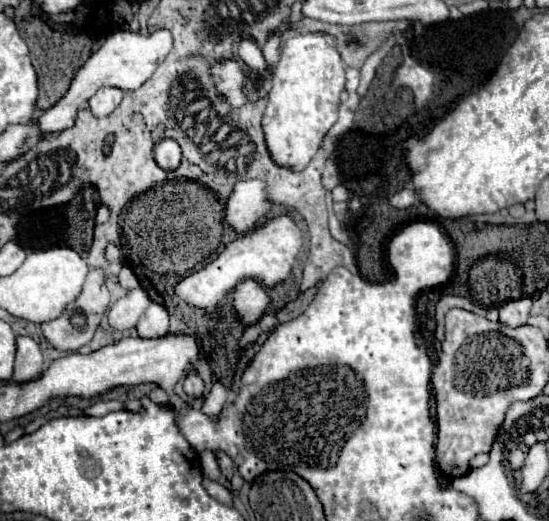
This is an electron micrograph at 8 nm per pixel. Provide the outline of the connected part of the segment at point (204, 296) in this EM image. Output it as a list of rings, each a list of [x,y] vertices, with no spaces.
[[[289,215],[273,217],[273,219],[265,221],[261,227],[257,227],[255,231],[249,231],[247,235],[231,241],[213,263],[209,263],[207,267],[203,267],[197,273],[185,277],[175,287],[175,293],[189,305],[203,307],[205,311],[215,313],[217,301],[221,301],[225,297],[225,293],[233,291],[235,285],[247,277],[261,279],[261,283],[267,287],[273,287],[273,285],[285,281],[285,277],[289,275],[287,257],[291,257],[291,251],[299,251],[299,243],[301,243],[301,231],[295,225],[295,221]]]

